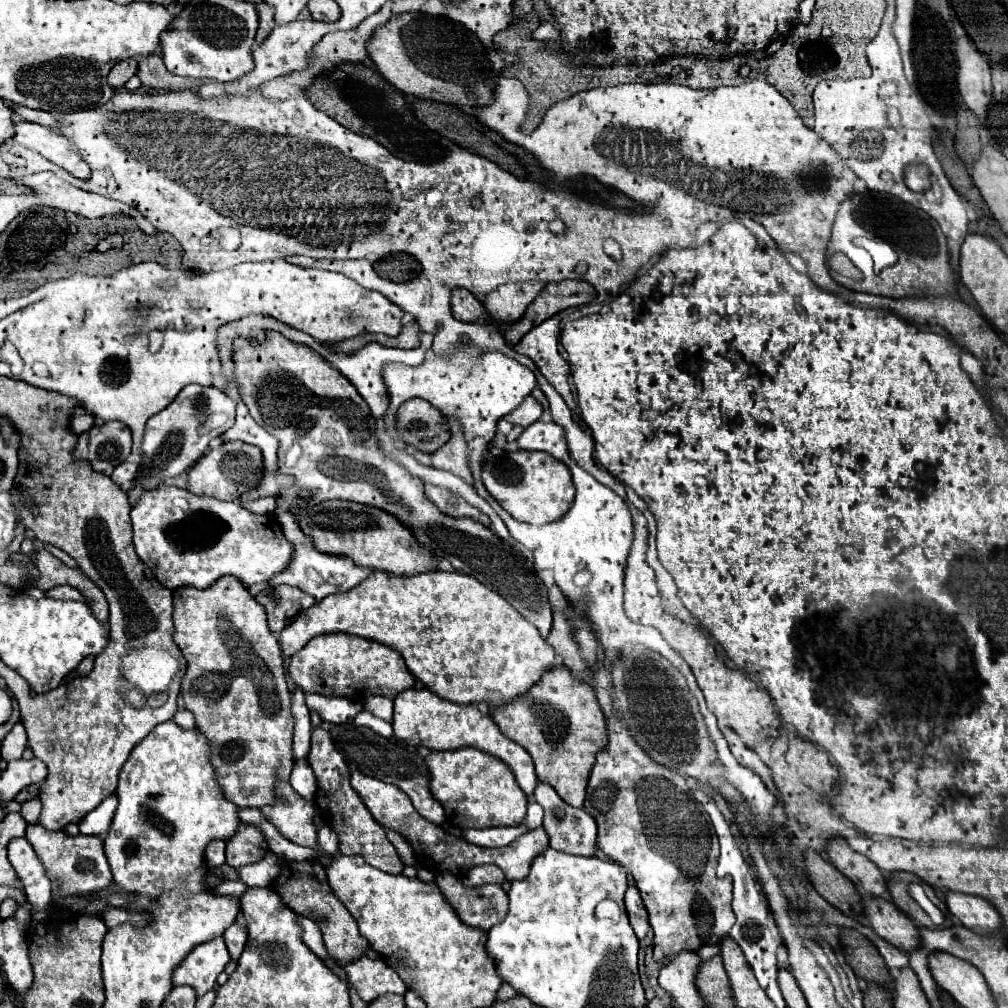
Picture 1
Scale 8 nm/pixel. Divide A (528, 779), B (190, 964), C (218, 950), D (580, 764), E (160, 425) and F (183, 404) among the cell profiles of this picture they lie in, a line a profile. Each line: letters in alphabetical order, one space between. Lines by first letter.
A
B C
D
E F

